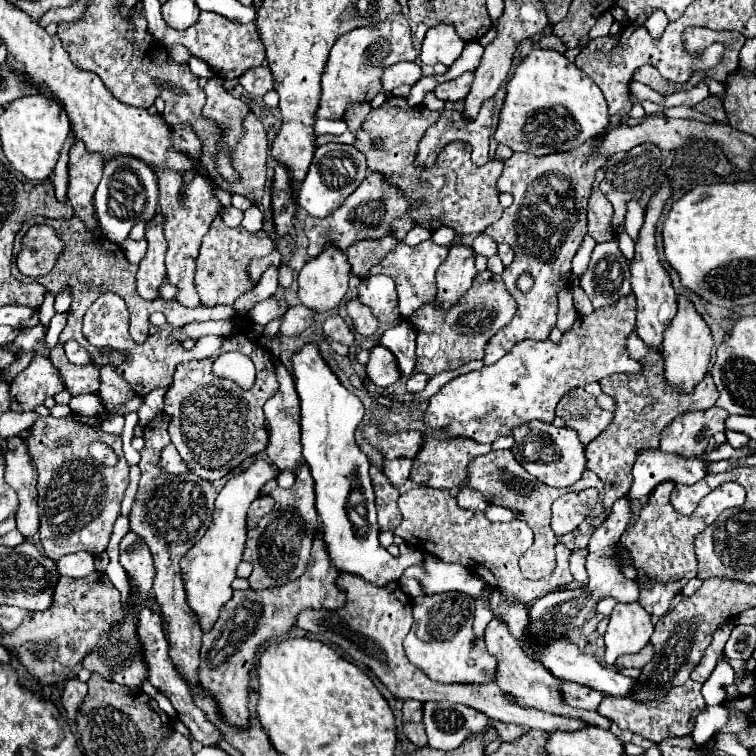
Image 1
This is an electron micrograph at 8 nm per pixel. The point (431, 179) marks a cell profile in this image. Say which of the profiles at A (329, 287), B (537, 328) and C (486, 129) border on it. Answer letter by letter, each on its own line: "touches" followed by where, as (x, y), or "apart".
A: apart
B: touches (498, 178)
C: touches (418, 144)

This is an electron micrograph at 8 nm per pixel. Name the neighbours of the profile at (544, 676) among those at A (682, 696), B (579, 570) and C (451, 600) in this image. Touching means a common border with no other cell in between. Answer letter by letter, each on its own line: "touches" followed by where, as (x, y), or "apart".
A: touches (604, 716)
B: apart
C: touches (493, 658)

